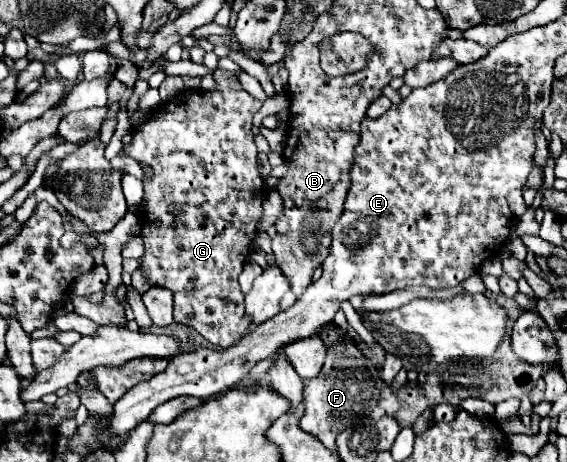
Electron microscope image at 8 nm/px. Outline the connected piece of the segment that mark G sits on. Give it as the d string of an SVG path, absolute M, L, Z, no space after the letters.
M216 69L214 81L216 87L212 91L186 91L152 111L146 123L134 129L132 145L126 145L120 155L130 155L154 169L154 179L144 179L146 221L142 225L142 239L146 253L140 259L140 267L148 271L150 281L174 293L176 323L196 329L206 341L226 349L236 345L252 325L244 311L238 277L256 237L264 201L264 181L258 175L258 151L252 135L252 117L262 107L262 101L248 95L230 71Z

